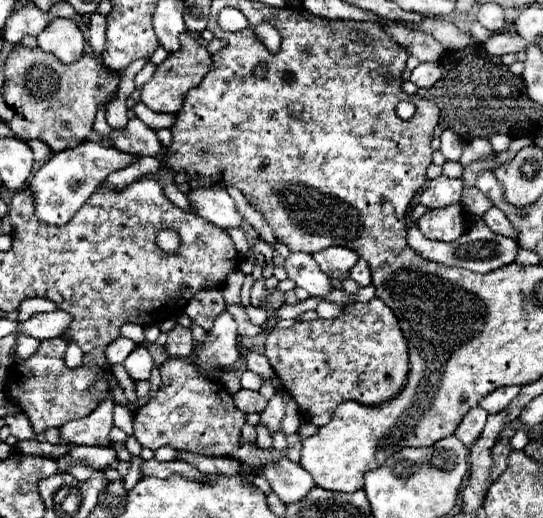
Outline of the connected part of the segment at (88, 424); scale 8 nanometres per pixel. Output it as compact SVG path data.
M112 394L106 396L106 400L86 418L70 420L58 428L62 444L66 446L96 446L96 442L102 442L104 446L120 448L124 442L108 440L109 433L113 428L114 398Z

